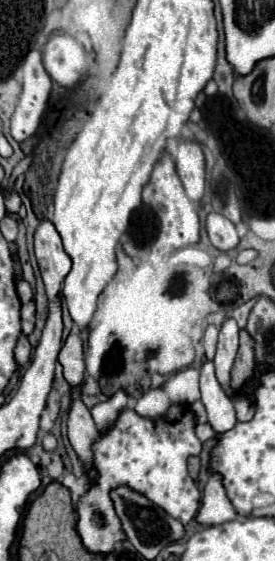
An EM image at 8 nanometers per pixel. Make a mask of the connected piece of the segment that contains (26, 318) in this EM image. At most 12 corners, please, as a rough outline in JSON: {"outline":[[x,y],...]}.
{"outline":[[35,300],[21,308],[23,334],[35,328]]}

